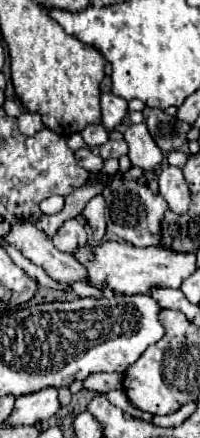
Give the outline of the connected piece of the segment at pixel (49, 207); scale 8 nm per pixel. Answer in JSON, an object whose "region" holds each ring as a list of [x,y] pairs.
{"region":[[[53,195],[53,197],[47,197],[45,201],[41,201],[39,209],[45,213],[45,215],[53,215],[53,213],[59,213],[63,209],[63,197],[61,195]]]}

